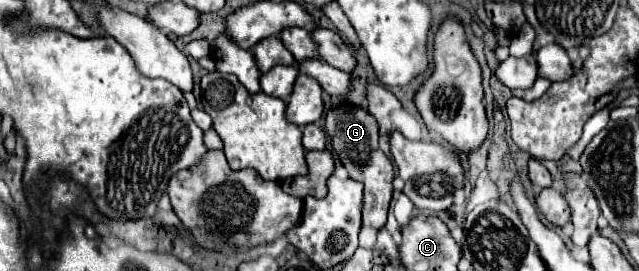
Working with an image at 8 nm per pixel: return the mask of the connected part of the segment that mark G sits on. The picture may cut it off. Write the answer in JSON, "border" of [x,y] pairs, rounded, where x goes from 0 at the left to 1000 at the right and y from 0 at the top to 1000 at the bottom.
{"border":[[[531,391],[512,413],[509,435],[509,487],[518,509],[521,554],[534,583],[537,613],[543,620],[546,649],[559,672],[571,679],[571,731],[568,731],[568,834],[584,834],[596,849],[606,819],[606,768],[615,716],[615,613],[593,546],[593,480],[587,435],[565,399],[556,413],[549,391]]]}

